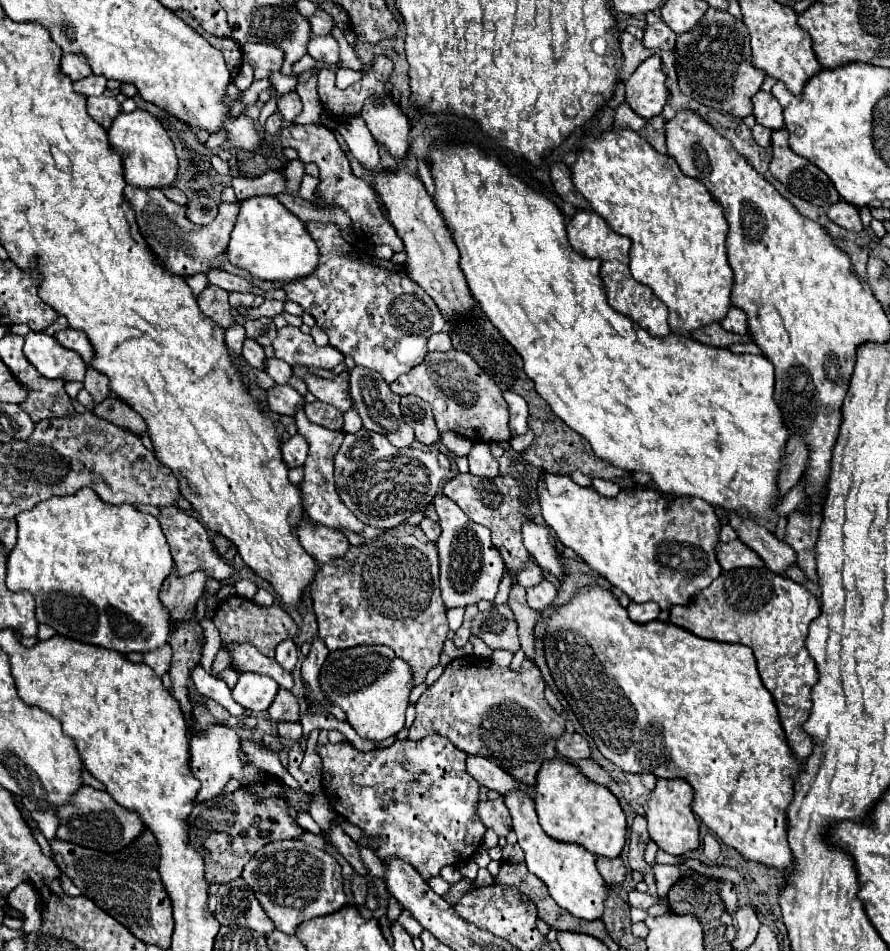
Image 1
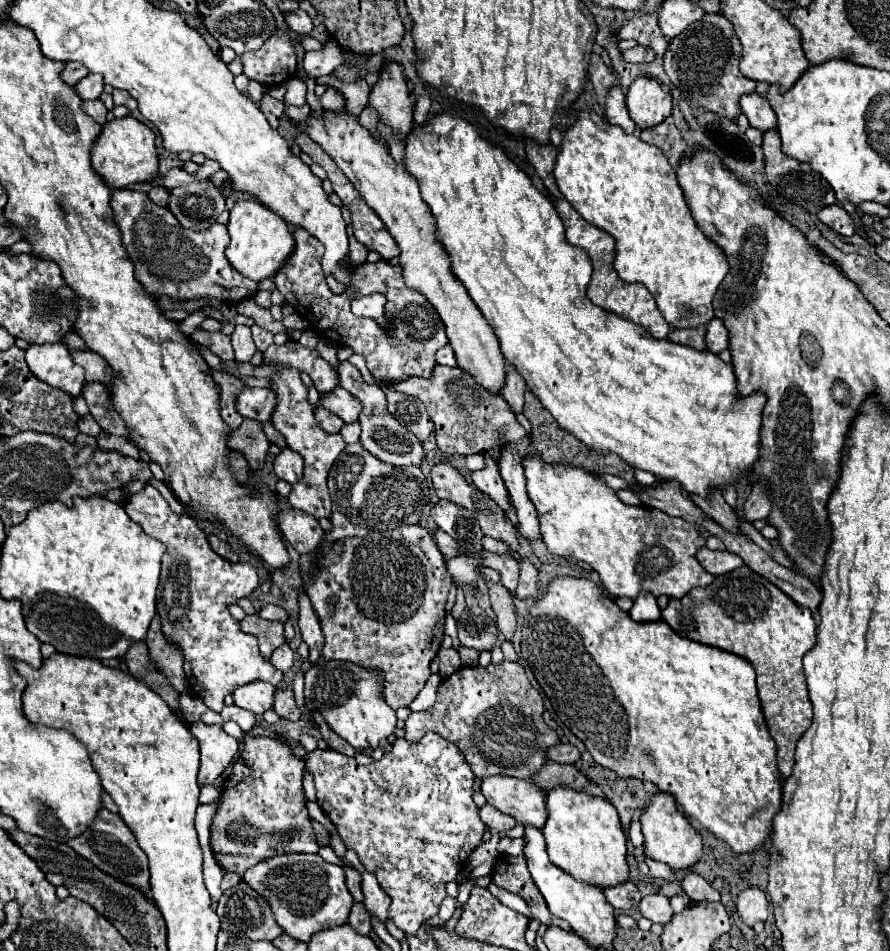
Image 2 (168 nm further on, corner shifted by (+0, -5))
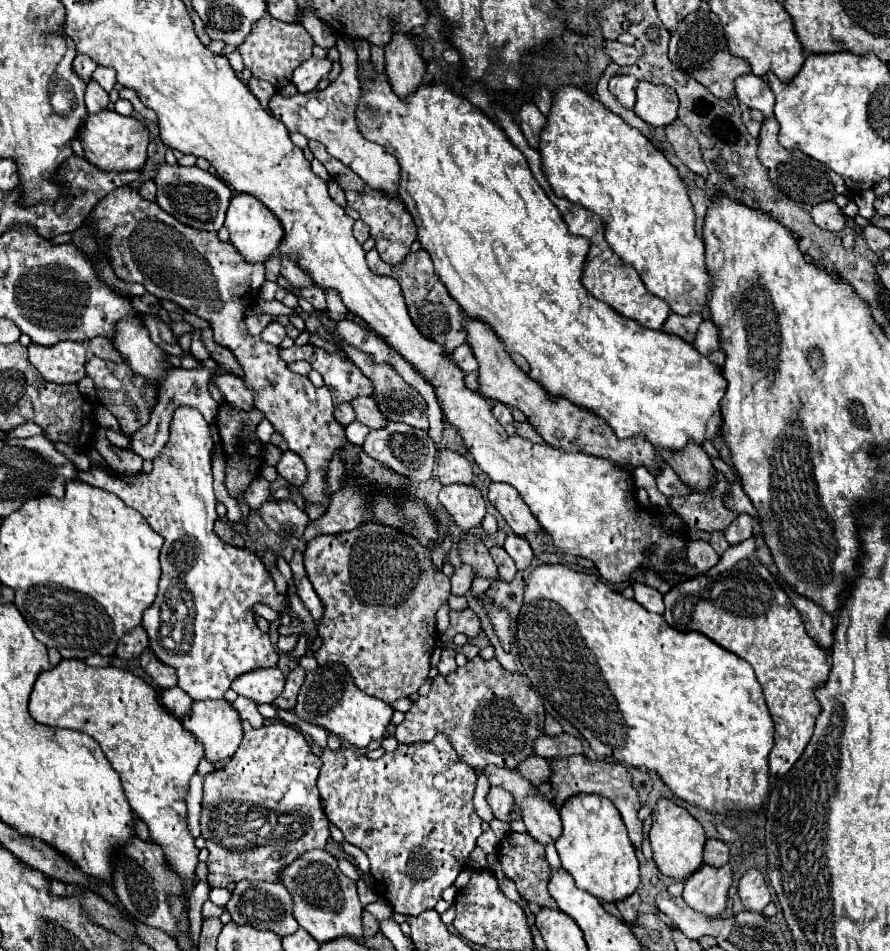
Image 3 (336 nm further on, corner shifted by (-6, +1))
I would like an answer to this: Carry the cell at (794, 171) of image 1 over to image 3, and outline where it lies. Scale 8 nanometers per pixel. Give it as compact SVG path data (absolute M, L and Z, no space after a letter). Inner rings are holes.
M766 118L762 122L758 158L760 158L762 166L768 170L768 176L772 180L772 184L778 190L782 190L782 194L786 194L794 202L810 204L810 206L834 200L836 194L846 195L849 199L851 198L850 191L844 186L842 178L836 172L832 172L824 164L816 162L814 158L802 154L800 150L786 150L782 144L778 144L778 130L780 130L780 124L774 118Z

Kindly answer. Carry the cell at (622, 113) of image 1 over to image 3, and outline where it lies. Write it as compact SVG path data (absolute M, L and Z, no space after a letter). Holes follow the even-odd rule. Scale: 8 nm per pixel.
M616 74L616 76L610 78L610 92L616 96L616 100L618 100L624 108L632 110L632 108L634 108L634 102L636 102L636 94L634 94L636 84L638 84L638 80L636 80L634 76Z

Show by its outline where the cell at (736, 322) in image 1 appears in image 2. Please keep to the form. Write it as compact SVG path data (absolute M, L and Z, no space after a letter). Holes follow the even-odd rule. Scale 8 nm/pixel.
M714 318L708 326L706 326L706 346L710 352L718 354L722 350L728 348L728 332L722 320Z

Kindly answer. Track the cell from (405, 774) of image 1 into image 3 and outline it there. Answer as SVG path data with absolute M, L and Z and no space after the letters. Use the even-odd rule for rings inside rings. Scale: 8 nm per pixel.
M442 734L434 736L430 742L398 744L394 752L386 752L378 760L370 760L364 752L350 748L326 748L320 758L322 770L318 776L318 790L320 798L326 802L324 812L350 844L368 854L378 894L402 916L418 916L420 912L434 908L442 898L442 892L452 886L456 876L464 870L468 856L482 834L482 818L472 804L476 788L474 768L458 758L448 736Z

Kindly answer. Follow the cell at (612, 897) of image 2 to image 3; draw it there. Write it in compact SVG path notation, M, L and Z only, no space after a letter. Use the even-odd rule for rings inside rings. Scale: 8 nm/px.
M638 892L630 894L626 900L618 900L616 906L618 906L618 910L622 912L626 924L632 924L634 918L638 916L638 906L640 906L640 896L638 896Z

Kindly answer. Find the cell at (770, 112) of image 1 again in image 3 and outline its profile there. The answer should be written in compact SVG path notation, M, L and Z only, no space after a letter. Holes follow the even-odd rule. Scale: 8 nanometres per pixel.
M744 74L736 80L736 98L748 108L760 110L764 118L774 114L774 94L770 86L754 74Z

